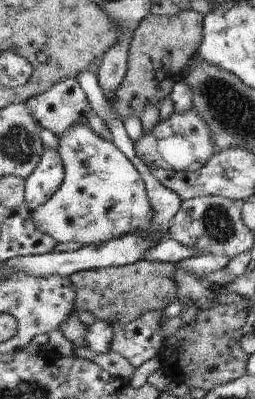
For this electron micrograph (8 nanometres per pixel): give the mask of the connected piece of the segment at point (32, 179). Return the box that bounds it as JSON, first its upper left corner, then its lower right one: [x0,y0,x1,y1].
[26,148,65,210]

